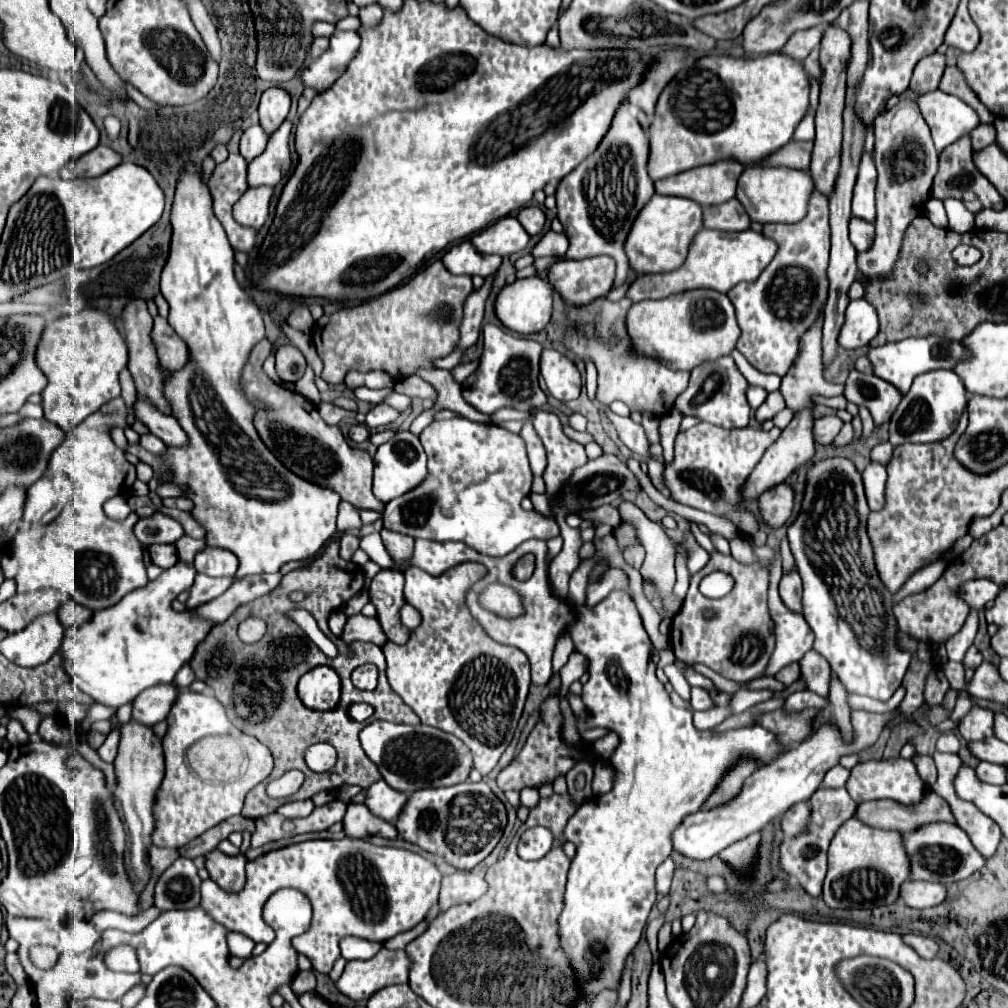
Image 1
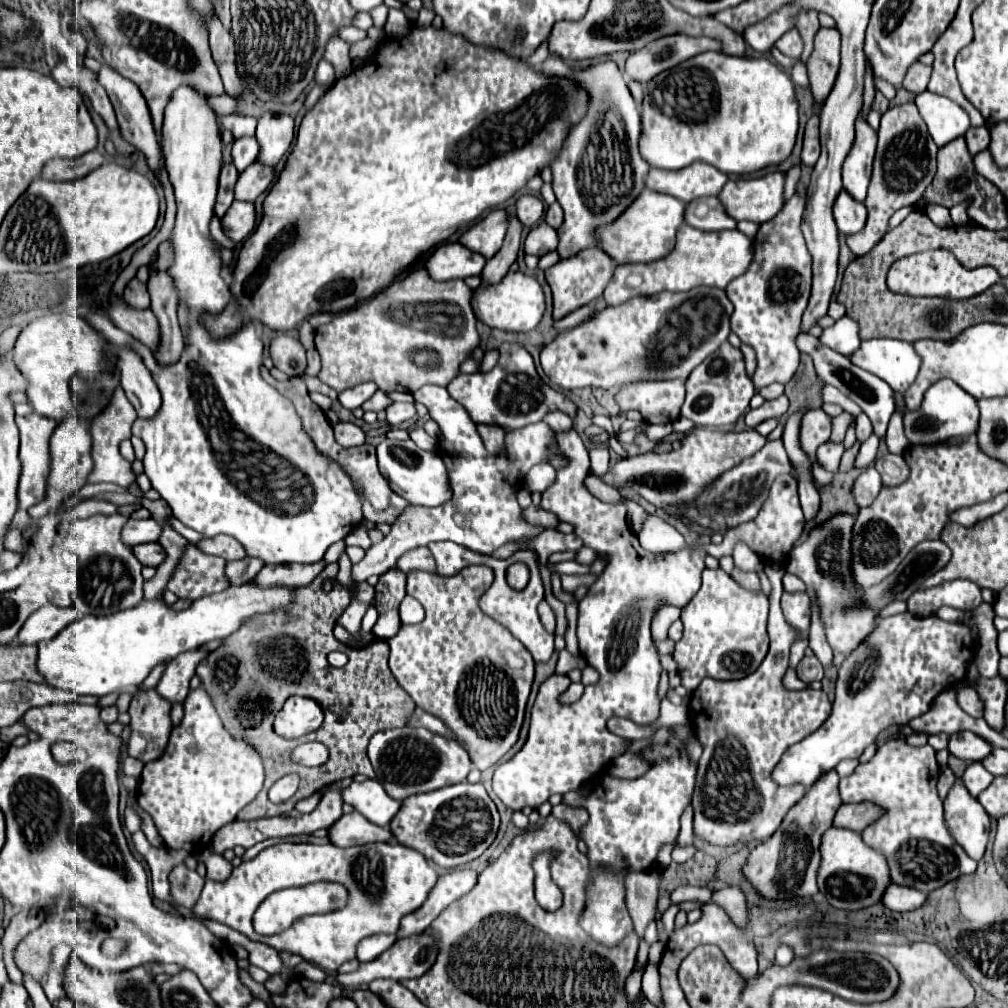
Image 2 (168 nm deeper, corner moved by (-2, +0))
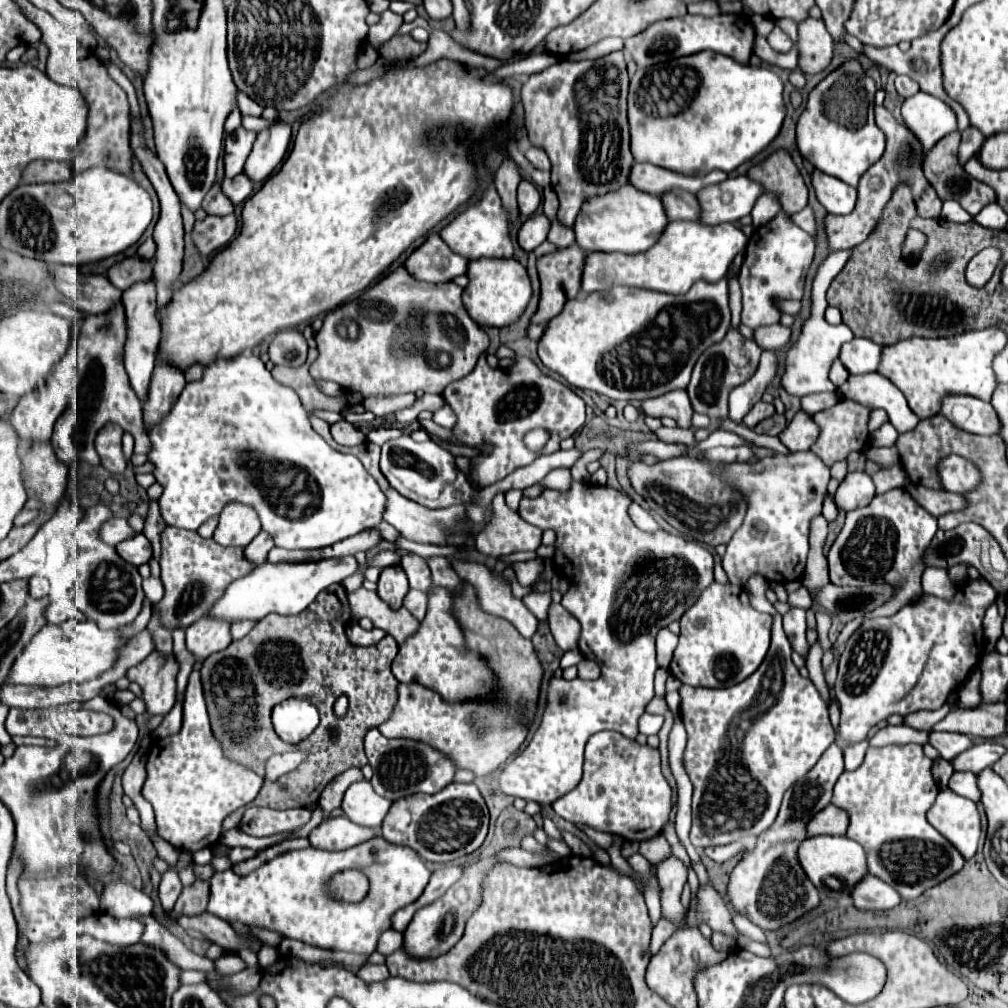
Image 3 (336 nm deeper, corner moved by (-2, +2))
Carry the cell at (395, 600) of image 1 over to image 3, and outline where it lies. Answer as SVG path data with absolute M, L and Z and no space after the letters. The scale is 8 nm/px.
M391 565L385 567L381 571L381 577L377 581L377 595L391 607L391 609L399 609L403 603L405 593L409 591L409 583L407 583L407 575L399 565Z

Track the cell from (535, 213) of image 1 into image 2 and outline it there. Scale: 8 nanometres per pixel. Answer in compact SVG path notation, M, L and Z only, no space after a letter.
M523 195L523 197L519 197L519 201L517 201L517 211L515 211L515 215L517 215L517 219L525 225L525 227L535 227L539 221L541 221L541 217L543 217L543 201L541 199L537 199L537 197L533 197L533 195Z

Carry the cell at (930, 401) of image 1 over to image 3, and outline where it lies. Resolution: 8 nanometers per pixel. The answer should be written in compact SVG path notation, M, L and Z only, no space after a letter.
M947 395L941 413L959 429L975 435L997 435L1001 425L997 411L991 403L967 397L967 395Z

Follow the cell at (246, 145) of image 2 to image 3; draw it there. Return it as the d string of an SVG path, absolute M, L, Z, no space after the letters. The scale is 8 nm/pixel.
M243 127L235 129L233 133L227 133L225 137L225 155L223 155L223 165L225 165L225 177L235 177L239 173L243 173L243 165L245 159L251 153L251 147L255 143L257 133L255 131L247 131Z

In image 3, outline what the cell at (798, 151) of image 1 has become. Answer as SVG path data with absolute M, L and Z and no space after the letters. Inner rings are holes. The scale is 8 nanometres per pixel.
M849 57L809 93L805 111L797 121L797 147L801 155L811 161L813 167L853 187L857 187L861 173L867 171L885 149L885 135L873 121L875 91L873 77L857 59ZM839 121L847 121L847 125Z

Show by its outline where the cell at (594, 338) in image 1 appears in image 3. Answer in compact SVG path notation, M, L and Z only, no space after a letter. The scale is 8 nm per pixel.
M675 389L671 393L665 393L663 397L653 397L641 403L643 413L651 417L671 417L677 421L677 427L681 429L691 429L691 417L693 417L693 407L683 389Z

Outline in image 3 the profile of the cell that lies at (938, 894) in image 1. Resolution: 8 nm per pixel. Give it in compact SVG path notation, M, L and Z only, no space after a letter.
M865 875L851 891L853 905L857 909L871 909L871 911L887 911L901 903L899 893L885 881L873 875Z

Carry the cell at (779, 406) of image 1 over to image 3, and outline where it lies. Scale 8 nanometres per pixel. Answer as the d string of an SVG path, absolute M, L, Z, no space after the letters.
M759 401L759 403L755 403L755 407L745 415L745 419L743 419L743 423L747 425L747 427L755 427L759 421L763 421L763 419L767 419L767 417L771 417L775 413L775 407L771 405L771 403L763 403L763 401Z

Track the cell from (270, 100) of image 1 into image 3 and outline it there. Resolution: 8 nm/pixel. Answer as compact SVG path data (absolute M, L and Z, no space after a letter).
M287 123L261 131L257 135L251 155L245 161L243 173L253 183L265 181L275 171L275 167L283 161L289 141L291 141L291 125L287 125Z

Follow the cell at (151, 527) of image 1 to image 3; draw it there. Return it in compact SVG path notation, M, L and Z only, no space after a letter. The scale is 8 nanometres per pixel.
M111 517L99 529L99 539L109 545L117 545L117 543L125 541L127 537L133 537L133 529L127 525L127 519Z

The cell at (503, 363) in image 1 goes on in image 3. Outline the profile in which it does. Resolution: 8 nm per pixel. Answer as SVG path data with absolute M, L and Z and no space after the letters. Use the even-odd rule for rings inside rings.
M487 352L482 353L467 377L447 385L443 391L445 401L457 415L457 423L451 429L453 437L463 447L479 449L479 455L471 459L469 467L469 481L479 487L501 481L541 455L559 451L559 441L575 435L585 423L585 401L563 383L543 375L533 361L521 357L513 367L491 369L486 356ZM531 429L549 431L553 449L541 449L537 453L527 449L523 437Z

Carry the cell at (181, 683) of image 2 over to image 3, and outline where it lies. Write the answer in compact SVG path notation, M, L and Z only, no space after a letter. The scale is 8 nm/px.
M205 617L187 627L187 649L201 661L215 651L227 649L231 641L231 623L221 619Z

